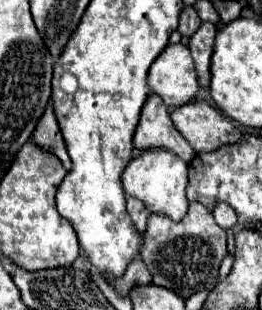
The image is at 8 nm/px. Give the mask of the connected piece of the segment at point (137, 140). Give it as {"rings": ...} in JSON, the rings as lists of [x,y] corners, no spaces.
{"rings":[[[149,95],[147,103],[143,105],[141,119],[137,133],[133,137],[133,145],[137,149],[151,149],[151,147],[163,147],[179,155],[183,161],[191,161],[195,151],[187,143],[187,139],[175,129],[169,109],[163,103],[159,95]]]}

